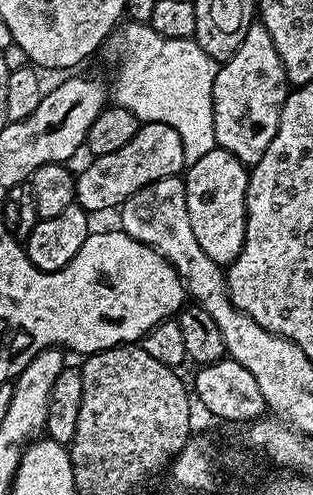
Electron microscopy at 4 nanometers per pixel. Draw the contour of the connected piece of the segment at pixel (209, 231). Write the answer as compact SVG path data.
M215 146L200 158L200 162L185 169L186 197L188 198L188 222L192 222L192 234L200 242L200 250L212 258L212 262L228 266L240 254L246 237L246 191L250 174L228 150Z

